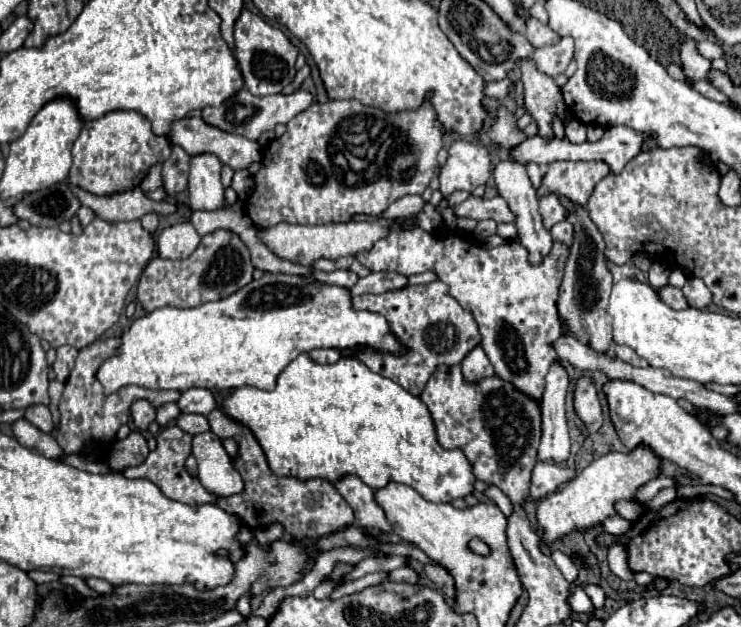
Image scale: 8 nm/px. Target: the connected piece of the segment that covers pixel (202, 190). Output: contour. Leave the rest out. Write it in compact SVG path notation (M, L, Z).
M203 153L191 159L189 173L189 209L191 211L215 211L225 205L225 187L221 185L221 161Z

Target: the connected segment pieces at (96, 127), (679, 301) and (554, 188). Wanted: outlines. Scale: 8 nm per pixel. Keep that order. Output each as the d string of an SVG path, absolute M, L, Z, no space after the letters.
M111 111L103 115L101 119L87 121L83 123L81 135L73 143L73 167L69 171L69 183L81 187L83 191L89 191L93 195L111 195L111 193L121 193L127 189L137 187L143 177L147 175L149 167L155 163L163 163L171 155L171 145L165 137L157 137L151 131L151 123L147 117L143 117L137 111Z
M665 285L663 289L657 289L657 295L661 297L661 301L665 301L665 305L669 305L671 309L687 309L687 301L681 293L681 289L677 287L671 287L671 285Z
M559 161L549 165L537 195L543 197L547 193L555 193L573 203L585 205L597 181L601 181L609 171L611 169L605 161Z

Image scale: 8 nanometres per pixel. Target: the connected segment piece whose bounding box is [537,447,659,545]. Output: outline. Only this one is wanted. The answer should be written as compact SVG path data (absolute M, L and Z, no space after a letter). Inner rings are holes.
M637 447L629 455L607 453L587 465L581 473L575 475L561 491L551 493L537 507L537 521L543 529L543 539L551 545L555 539L571 533L573 529L585 529L601 525L609 515L615 515L613 503L619 499L633 499L635 491L647 481L659 475L659 457L647 449Z

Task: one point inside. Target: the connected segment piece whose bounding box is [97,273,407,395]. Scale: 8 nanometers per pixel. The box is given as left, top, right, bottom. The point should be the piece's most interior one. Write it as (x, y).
(248, 338)

